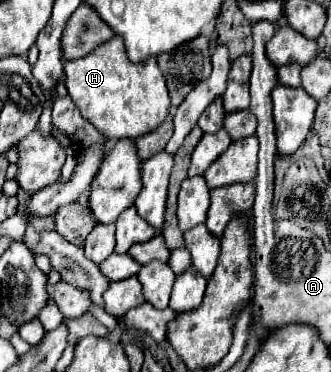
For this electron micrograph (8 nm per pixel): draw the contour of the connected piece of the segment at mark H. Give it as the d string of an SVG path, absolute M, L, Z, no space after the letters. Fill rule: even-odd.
M116 36L104 42L96 54L66 62L64 74L68 94L80 114L84 114L84 118L90 120L108 140L136 140L148 132L154 132L172 108L164 74L160 74L156 58L146 58L140 64L132 64L124 54L124 44Z

